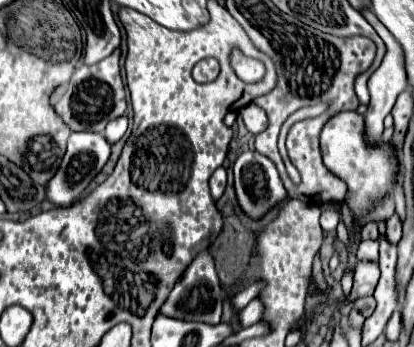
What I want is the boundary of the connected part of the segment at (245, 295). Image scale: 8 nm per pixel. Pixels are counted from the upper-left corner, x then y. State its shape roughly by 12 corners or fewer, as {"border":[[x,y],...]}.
{"border":[[254,282],[232,297],[232,305],[241,311],[266,284]]}

